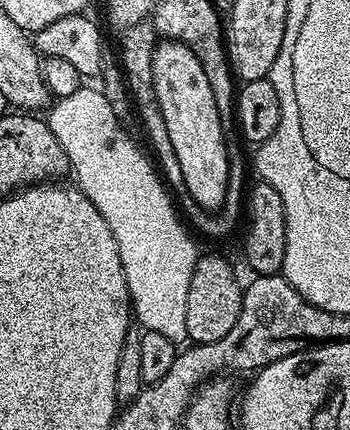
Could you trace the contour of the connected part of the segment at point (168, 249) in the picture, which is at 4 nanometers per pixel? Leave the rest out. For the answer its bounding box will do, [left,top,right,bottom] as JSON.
[46,85,198,345]

